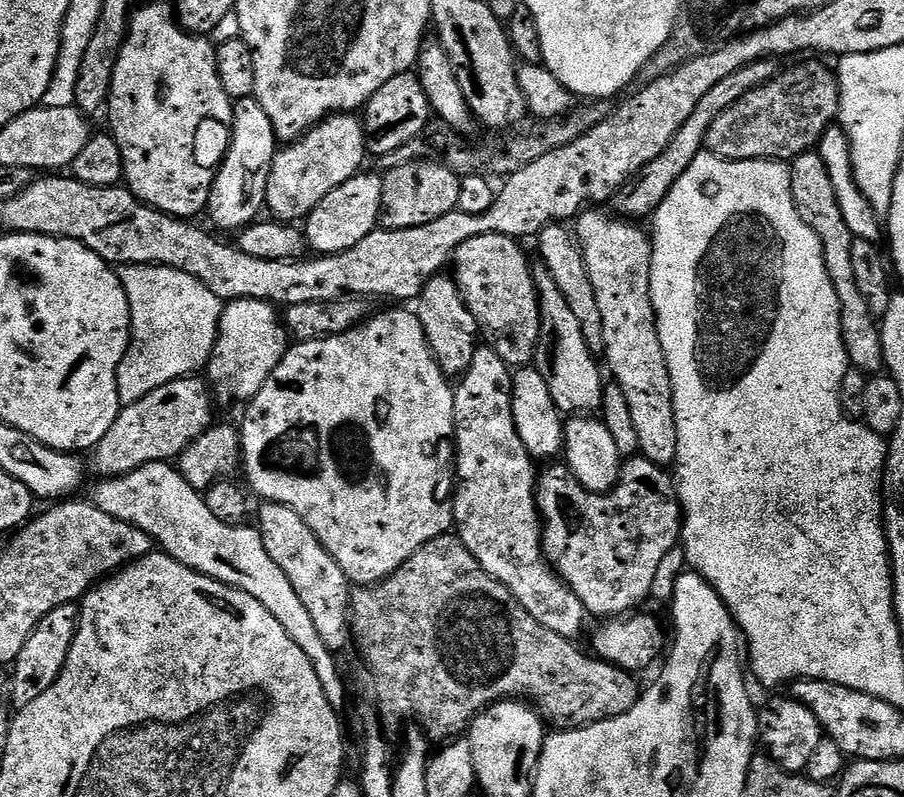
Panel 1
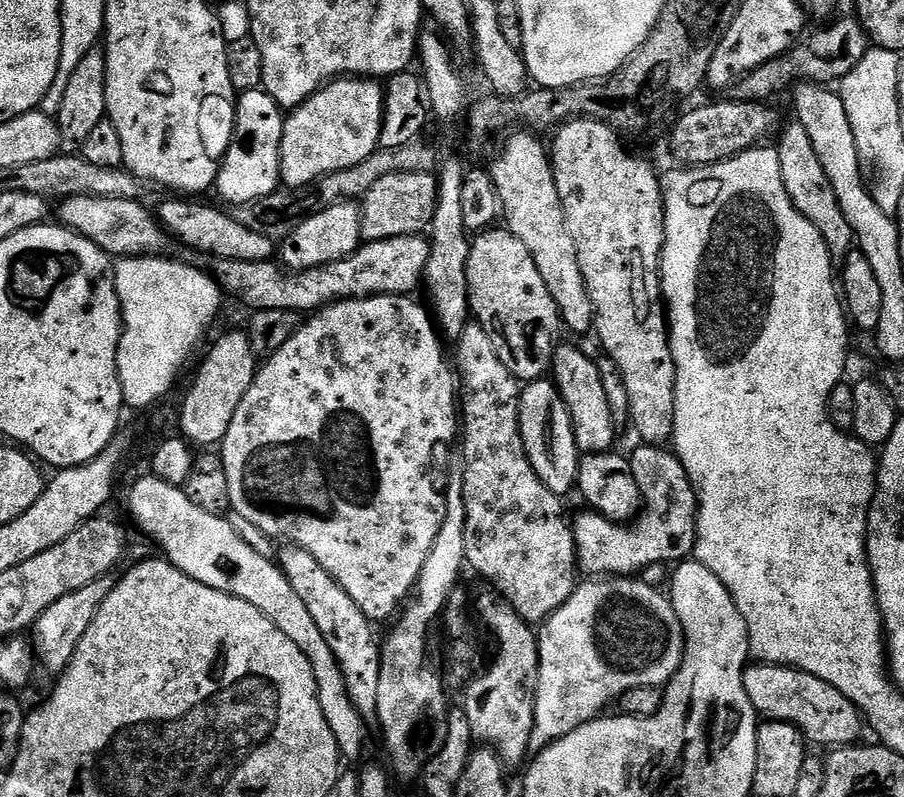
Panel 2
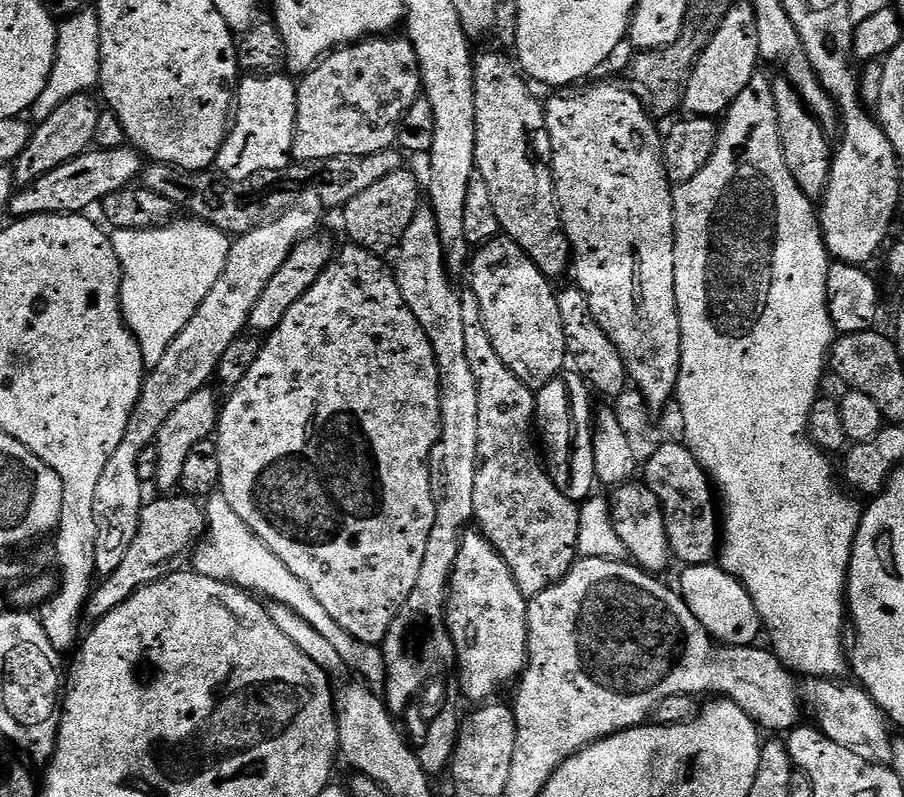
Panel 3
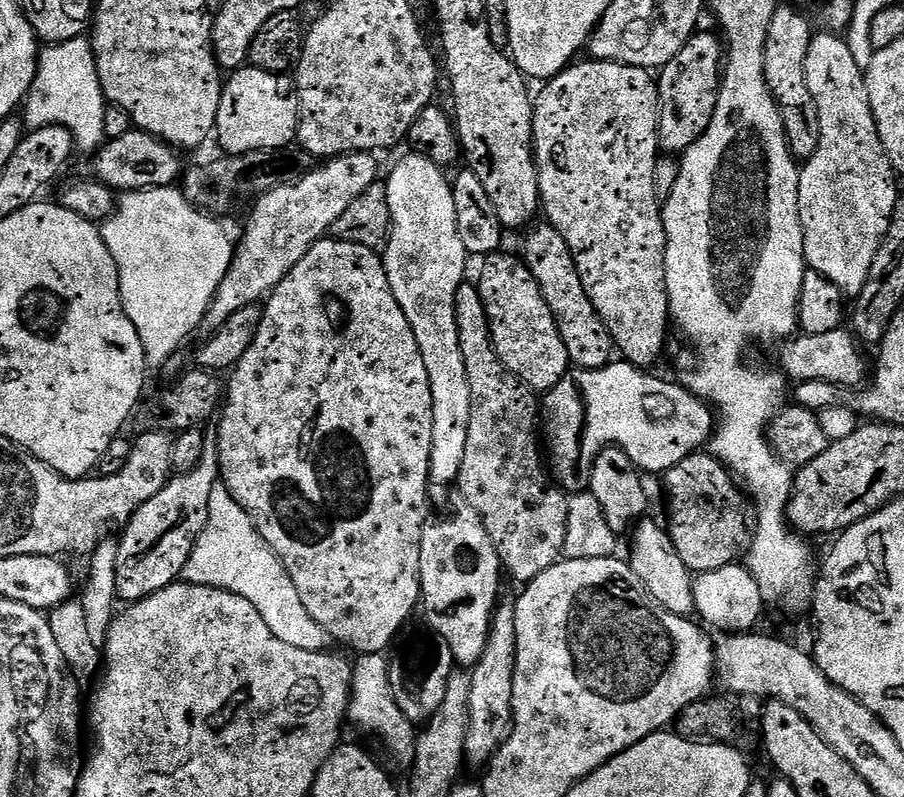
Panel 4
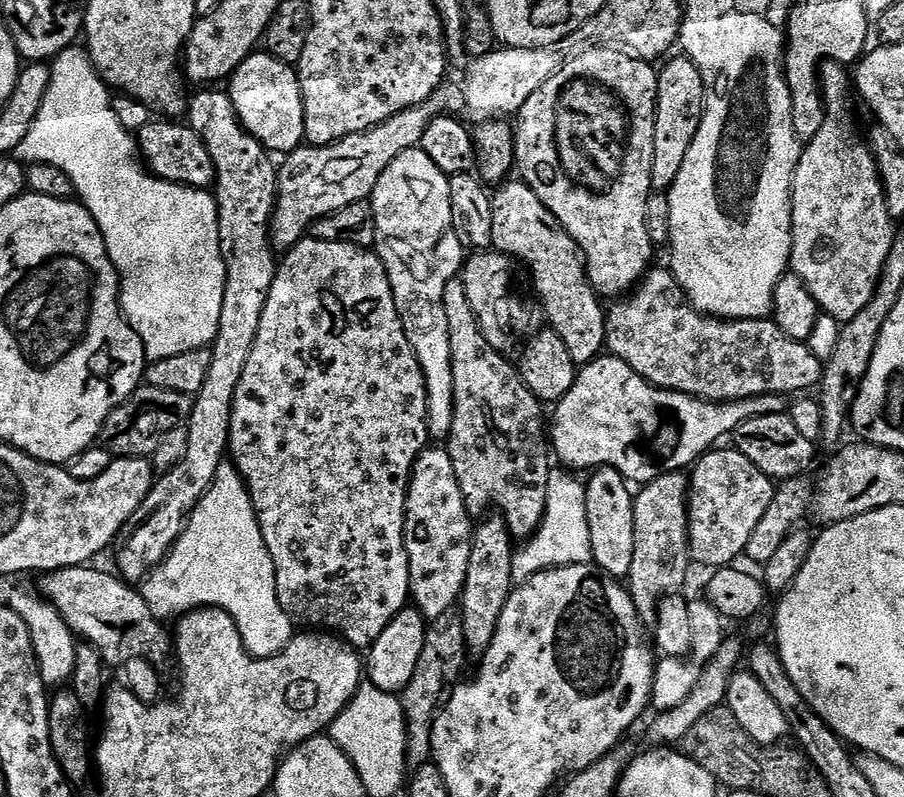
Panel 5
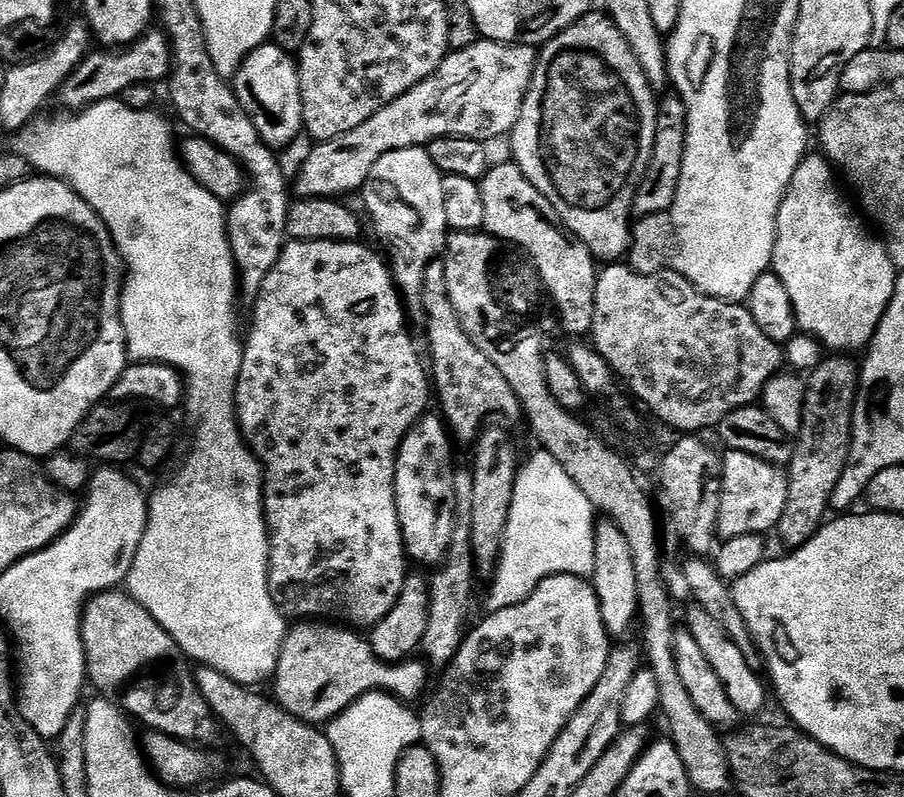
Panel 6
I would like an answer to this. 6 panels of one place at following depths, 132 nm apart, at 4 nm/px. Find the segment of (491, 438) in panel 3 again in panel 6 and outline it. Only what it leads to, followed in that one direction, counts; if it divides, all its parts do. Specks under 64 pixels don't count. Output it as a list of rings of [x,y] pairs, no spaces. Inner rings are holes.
[[[437,258],[432,261],[432,265],[426,270],[424,279],[424,312],[426,315],[426,329],[428,328],[428,352],[432,355],[432,364],[430,360],[430,380],[434,385],[434,392],[440,395],[440,408],[442,419],[450,429],[451,435],[457,441],[468,440],[475,441],[478,433],[481,431],[482,423],[480,419],[483,416],[517,416],[521,415],[520,403],[510,390],[510,382],[502,378],[502,370],[470,342],[466,330],[462,330],[462,322],[458,322],[458,314],[454,314],[454,302],[450,302],[450,290],[446,288],[446,266],[443,259]]]

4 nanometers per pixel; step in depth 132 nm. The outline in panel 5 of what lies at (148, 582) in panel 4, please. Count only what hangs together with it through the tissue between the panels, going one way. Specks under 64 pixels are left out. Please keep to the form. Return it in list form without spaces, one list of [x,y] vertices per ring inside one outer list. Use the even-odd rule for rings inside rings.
[[[196,90],[196,93],[191,93],[190,99],[186,104],[186,123],[194,130],[194,134],[198,134],[202,138],[202,142],[206,142],[206,151],[210,154],[211,161],[214,162],[214,170],[216,171],[216,182],[214,185],[214,195],[216,198],[216,209],[218,210],[218,242],[220,243],[220,253],[222,254],[222,262],[226,266],[226,286],[222,294],[222,315],[218,317],[218,334],[212,339],[210,345],[210,370],[206,370],[204,381],[202,382],[202,390],[198,390],[192,402],[192,413],[186,425],[190,434],[190,442],[186,446],[186,458],[182,458],[182,462],[178,462],[178,466],[174,466],[174,470],[163,473],[153,483],[152,488],[148,491],[148,496],[142,502],[142,506],[138,506],[138,510],[134,510],[134,514],[122,526],[120,535],[114,541],[114,549],[116,548],[116,568],[120,579],[127,580],[129,584],[136,586],[148,579],[154,569],[168,557],[168,553],[176,544],[176,540],[184,530],[184,525],[187,524],[189,516],[196,508],[196,504],[204,497],[206,490],[216,481],[216,475],[221,464],[225,463],[226,453],[228,452],[228,435],[230,434],[230,418],[232,417],[232,407],[234,406],[234,394],[238,382],[242,378],[242,370],[246,370],[246,361],[250,359],[250,350],[254,350],[254,338],[258,338],[258,326],[262,323],[262,310],[266,310],[266,298],[270,294],[270,286],[276,277],[278,267],[277,257],[274,255],[272,247],[272,238],[270,235],[270,227],[272,220],[272,210],[276,205],[276,174],[278,171],[277,165],[272,165],[273,157],[270,155],[267,148],[263,148],[258,142],[258,138],[254,138],[242,126],[242,122],[238,118],[238,114],[234,110],[234,102],[228,96],[227,91],[212,92],[216,90]]]

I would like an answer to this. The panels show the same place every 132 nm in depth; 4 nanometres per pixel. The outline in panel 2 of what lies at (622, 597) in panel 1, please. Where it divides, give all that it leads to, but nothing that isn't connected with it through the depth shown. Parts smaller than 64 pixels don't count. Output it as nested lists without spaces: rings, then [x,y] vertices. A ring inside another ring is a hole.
[[[639,446],[630,453],[632,473],[638,482],[642,507],[636,517],[634,526],[627,523],[615,524],[598,512],[584,510],[577,520],[571,521],[574,542],[576,543],[576,558],[581,569],[584,568],[596,578],[605,576],[635,577],[643,568],[652,568],[655,564],[664,564],[667,560],[680,562],[693,555],[696,547],[696,491],[692,488],[690,478],[676,456],[675,451],[664,446]]]

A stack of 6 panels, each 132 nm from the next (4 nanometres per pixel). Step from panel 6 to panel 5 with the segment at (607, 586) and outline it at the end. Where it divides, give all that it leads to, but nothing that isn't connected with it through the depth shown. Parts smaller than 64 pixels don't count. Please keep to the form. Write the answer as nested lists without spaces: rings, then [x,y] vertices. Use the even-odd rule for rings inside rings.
[[[601,466],[595,469],[589,476],[592,477],[586,480],[584,493],[586,494],[586,522],[590,530],[590,546],[592,547],[593,561],[601,573],[617,578],[627,577],[628,571],[630,570],[630,562],[634,562],[633,489],[630,487],[629,480],[613,468]]]

